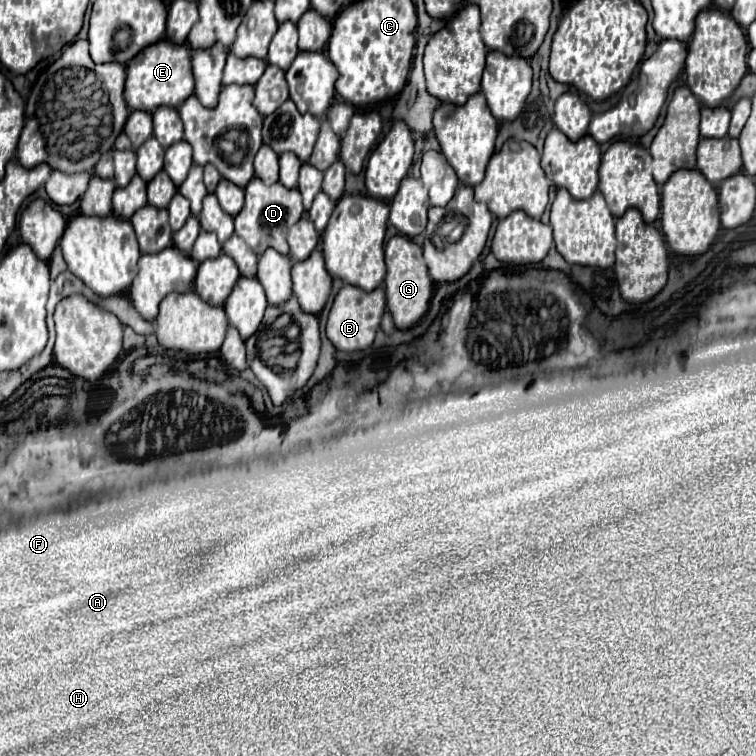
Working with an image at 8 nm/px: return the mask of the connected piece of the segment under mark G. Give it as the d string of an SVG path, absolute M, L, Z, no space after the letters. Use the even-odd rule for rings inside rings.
M393 236L385 248L385 264L387 264L387 276L385 276L387 308L393 316L395 326L399 330L407 330L415 326L421 320L421 316L427 312L433 294L433 280L427 274L423 250L405 236Z

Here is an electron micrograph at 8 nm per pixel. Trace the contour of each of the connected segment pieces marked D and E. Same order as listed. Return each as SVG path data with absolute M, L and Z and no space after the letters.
M253 178L245 186L245 206L235 216L235 234L243 238L257 256L261 256L267 248L275 248L281 254L289 254L287 232L301 216L303 216L303 204L301 204L301 194L297 190L287 190L279 182L265 186L259 178Z
M159 40L153 46L141 50L127 64L127 82L125 82L125 100L131 110L153 112L159 106L179 108L195 90L193 70L191 70L191 50L185 46L169 44L169 40Z

